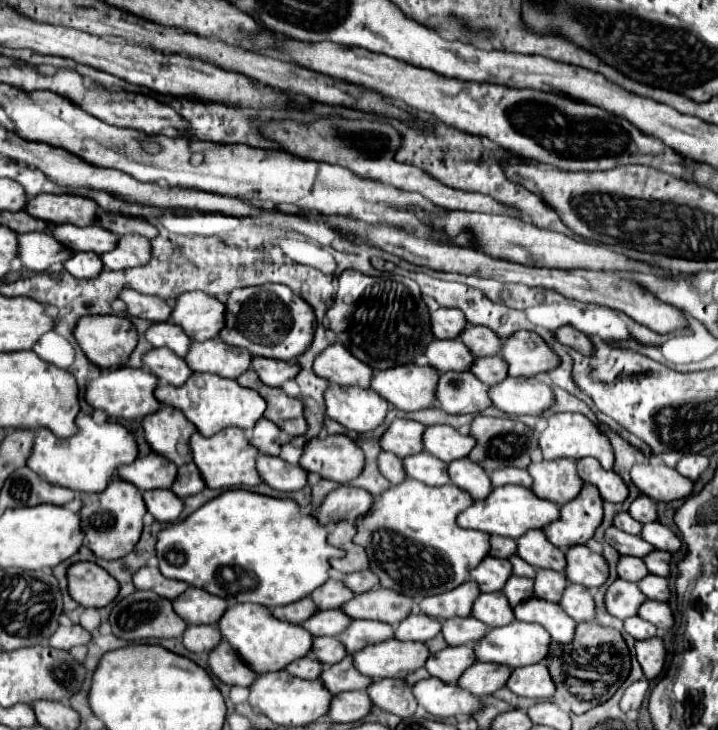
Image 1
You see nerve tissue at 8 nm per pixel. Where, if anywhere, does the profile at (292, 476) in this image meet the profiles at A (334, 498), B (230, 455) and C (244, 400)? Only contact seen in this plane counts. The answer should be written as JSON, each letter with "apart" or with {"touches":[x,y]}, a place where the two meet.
{"A":"apart","B":{"touches":[257,469]},"C":"apart"}

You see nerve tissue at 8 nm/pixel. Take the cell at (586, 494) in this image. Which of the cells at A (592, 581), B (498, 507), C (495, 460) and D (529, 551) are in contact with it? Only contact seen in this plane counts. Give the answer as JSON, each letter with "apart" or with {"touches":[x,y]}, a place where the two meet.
{"A":{"touches":[576,544]},"B":{"touches":[554,520]},"C":"apart","D":{"touches":[551,542]}}

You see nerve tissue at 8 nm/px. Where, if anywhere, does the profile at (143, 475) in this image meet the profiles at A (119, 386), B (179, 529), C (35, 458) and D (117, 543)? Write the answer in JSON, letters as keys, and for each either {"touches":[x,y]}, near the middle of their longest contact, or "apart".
{"A":"apart","B":"apart","C":{"touches":[125,463]},"D":{"touches":[128,482]}}

